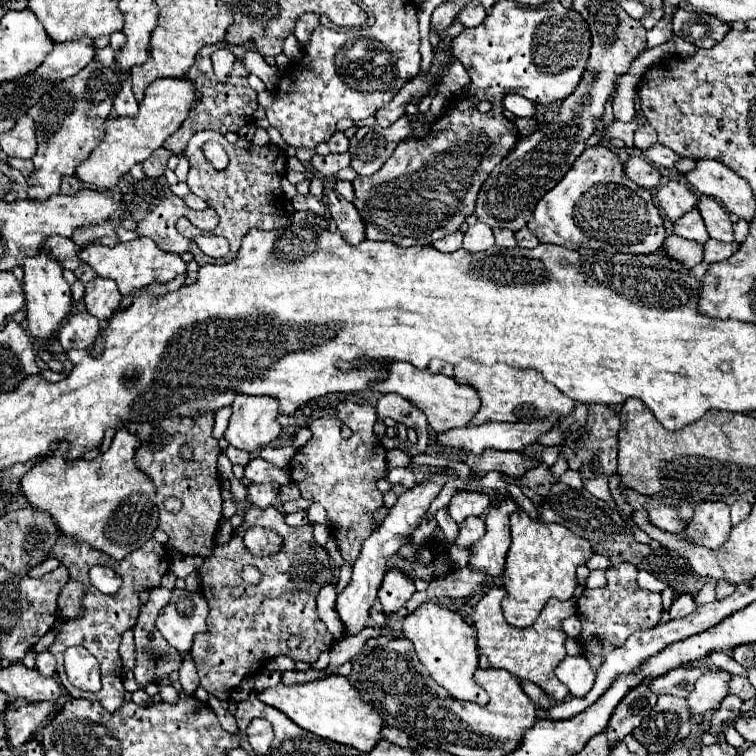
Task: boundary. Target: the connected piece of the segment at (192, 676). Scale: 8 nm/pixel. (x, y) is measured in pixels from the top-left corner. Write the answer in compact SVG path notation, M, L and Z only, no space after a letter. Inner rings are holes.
M190 654L184 656L178 674L180 674L182 690L184 690L186 694L194 694L196 688L198 688L198 672L196 672L196 664L194 664L194 660L192 660Z

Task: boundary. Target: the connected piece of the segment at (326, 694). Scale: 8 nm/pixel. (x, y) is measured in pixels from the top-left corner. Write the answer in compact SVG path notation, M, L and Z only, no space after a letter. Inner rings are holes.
M332 674L322 680L314 680L308 684L294 684L294 686L278 684L276 688L268 688L260 692L258 698L264 704L274 706L280 712L284 712L300 728L320 738L328 738L332 742L354 746L360 752L370 752L382 740L382 734L380 734L384 726L382 716L372 704L360 698L358 690L348 682L346 676Z

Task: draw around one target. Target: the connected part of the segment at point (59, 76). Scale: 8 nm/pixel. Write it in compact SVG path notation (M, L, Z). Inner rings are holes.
M80 36L56 44L46 60L36 68L36 76L46 80L66 80L78 74L94 58L94 40L90 36Z

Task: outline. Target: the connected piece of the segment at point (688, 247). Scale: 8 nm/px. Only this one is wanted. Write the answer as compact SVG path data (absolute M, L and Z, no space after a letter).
M676 234L668 236L660 250L664 250L666 256L670 256L672 260L680 260L680 264L686 268L692 268L702 260L702 246L692 244L690 240L680 240Z

